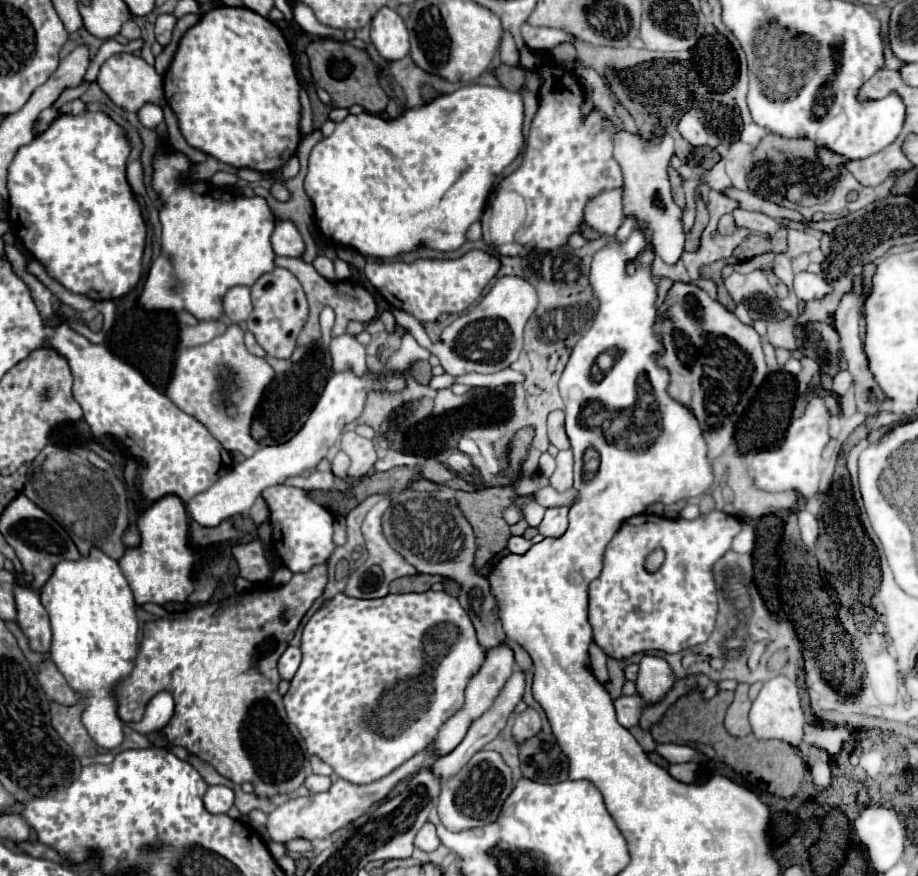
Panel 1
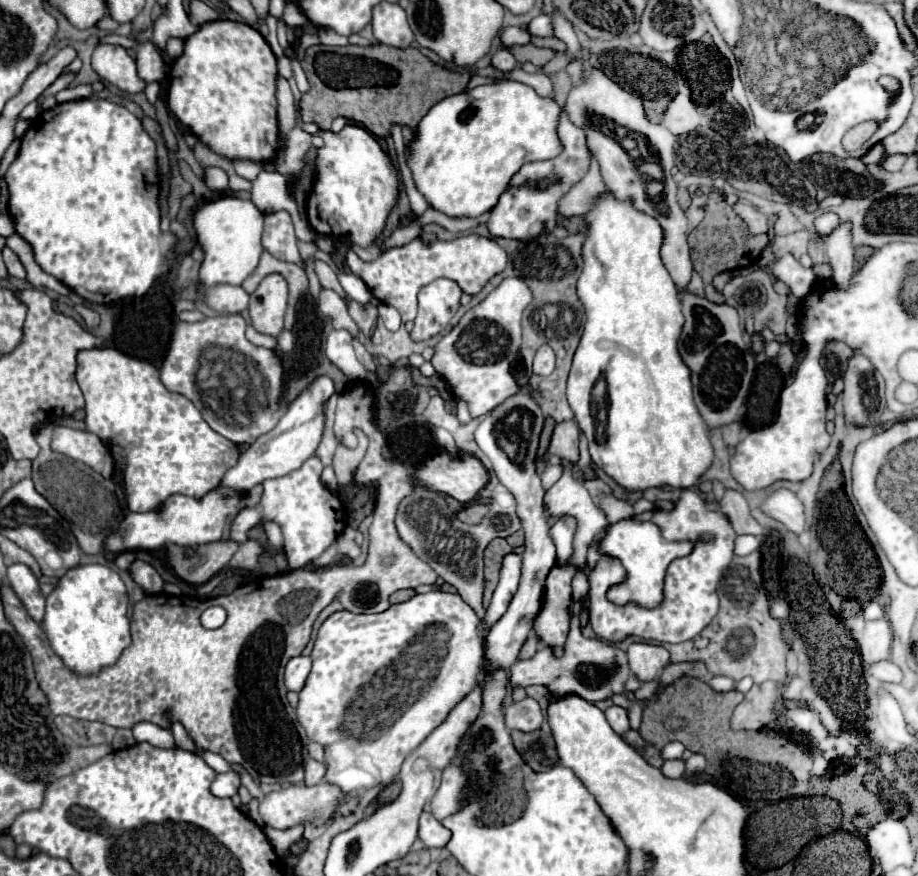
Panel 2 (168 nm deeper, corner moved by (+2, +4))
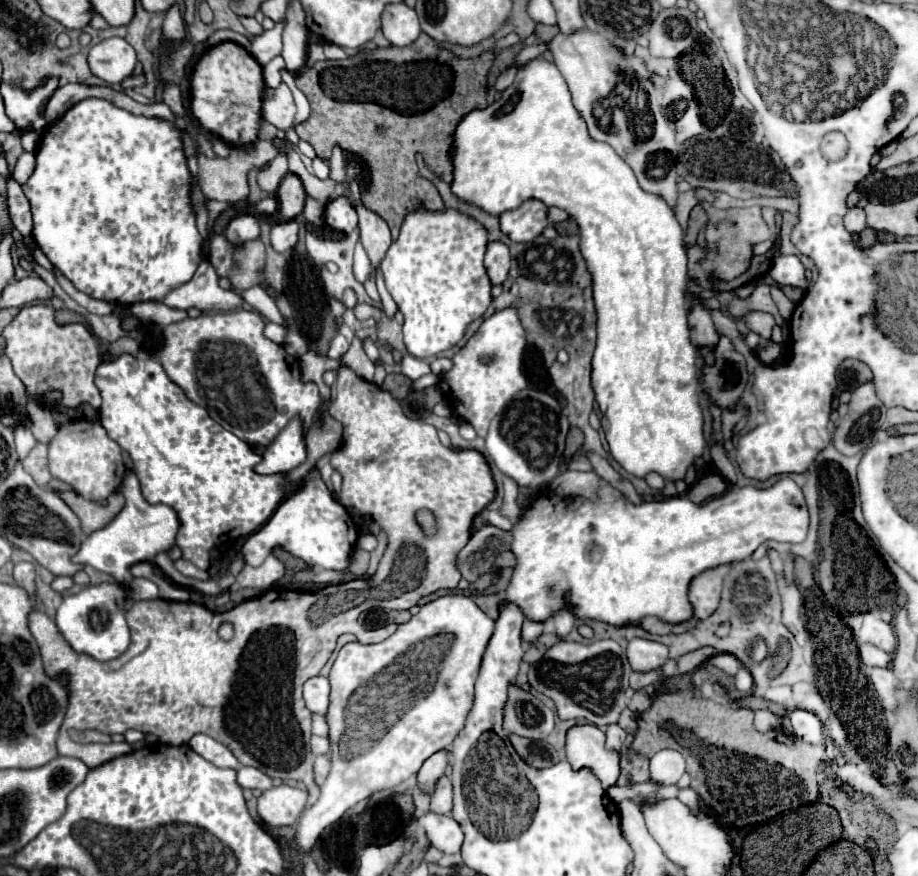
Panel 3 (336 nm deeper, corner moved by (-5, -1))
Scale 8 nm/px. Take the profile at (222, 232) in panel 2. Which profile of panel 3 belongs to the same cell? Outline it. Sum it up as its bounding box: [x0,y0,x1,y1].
[224,213,260,247]

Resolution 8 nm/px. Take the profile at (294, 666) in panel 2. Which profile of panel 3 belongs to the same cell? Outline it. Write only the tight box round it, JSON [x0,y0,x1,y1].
[304,675,330,715]

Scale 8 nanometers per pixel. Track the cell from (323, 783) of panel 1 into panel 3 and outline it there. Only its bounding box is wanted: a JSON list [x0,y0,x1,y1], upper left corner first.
[314,755,330,787]

